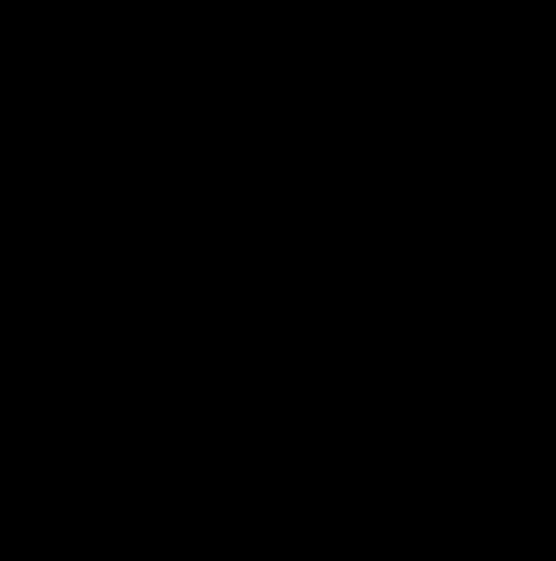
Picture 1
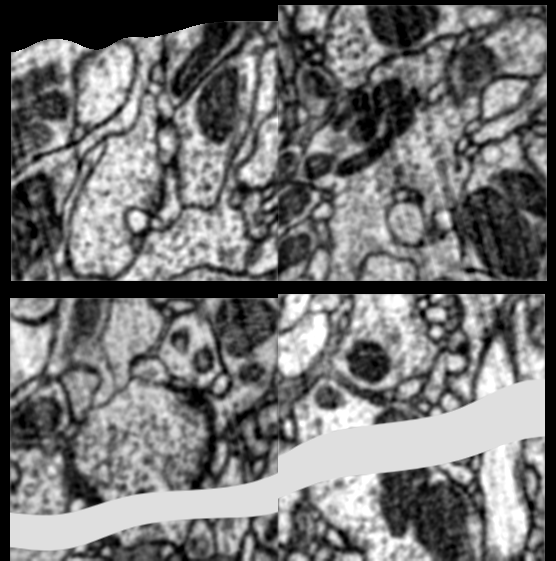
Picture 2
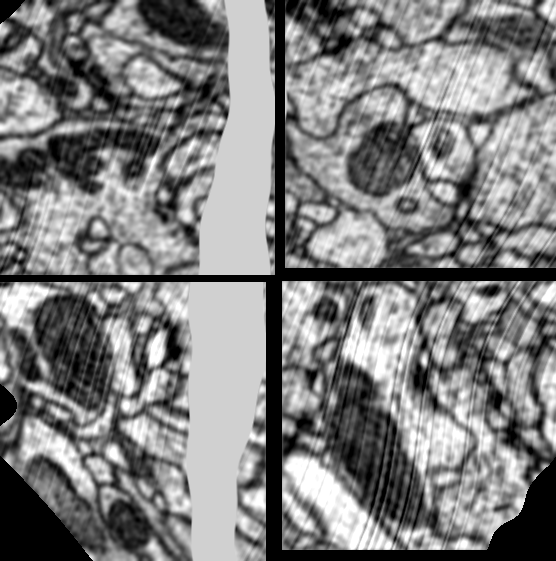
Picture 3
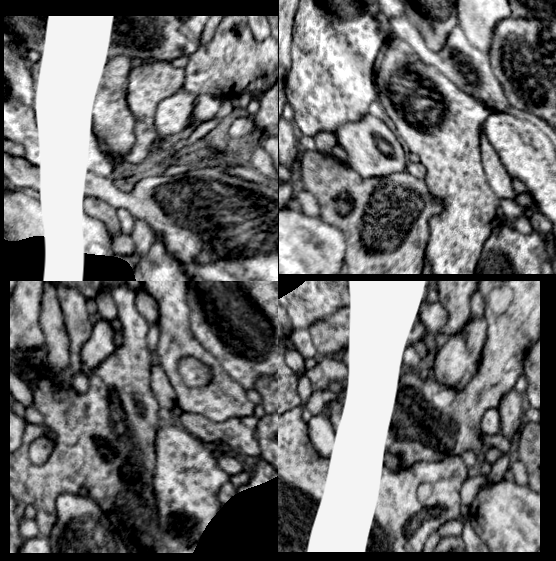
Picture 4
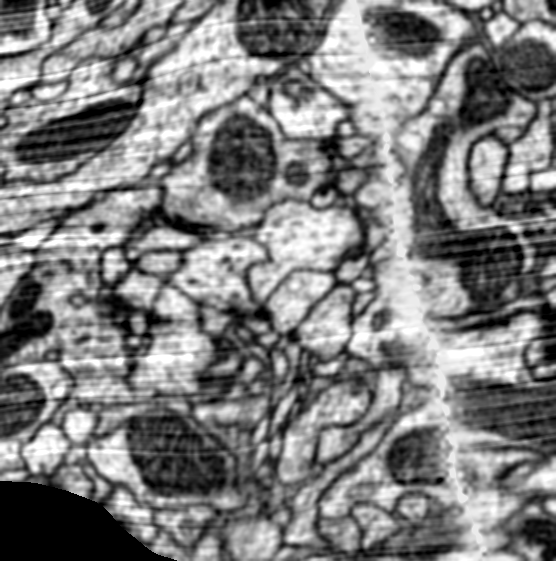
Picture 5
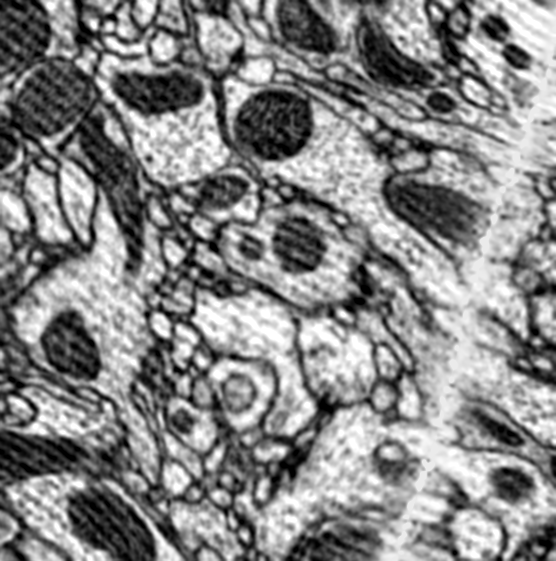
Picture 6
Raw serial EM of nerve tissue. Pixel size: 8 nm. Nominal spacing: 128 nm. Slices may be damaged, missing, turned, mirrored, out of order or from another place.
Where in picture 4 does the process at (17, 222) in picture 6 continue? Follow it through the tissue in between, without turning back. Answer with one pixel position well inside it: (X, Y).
(433, 317)

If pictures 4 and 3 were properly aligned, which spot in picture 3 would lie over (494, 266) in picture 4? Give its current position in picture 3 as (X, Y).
(294, 51)

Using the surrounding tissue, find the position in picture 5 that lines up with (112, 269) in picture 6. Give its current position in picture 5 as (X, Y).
(454, 216)

